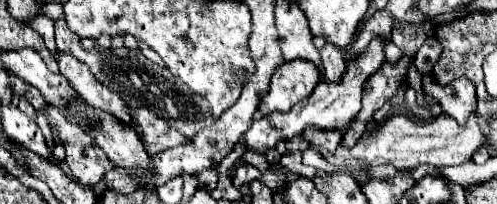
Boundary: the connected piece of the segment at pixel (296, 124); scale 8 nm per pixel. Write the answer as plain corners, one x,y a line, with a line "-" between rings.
371,42
371,46
367,48
367,54
363,54
363,58
355,58
355,62
349,62
347,66
347,74
341,78
341,82
319,82
319,86
313,90
313,94
309,98
305,98
303,102
299,102
299,106
291,108
291,112
273,112
263,116
261,120
255,120
251,130
245,134
245,148
265,154
267,150
273,150
277,146
279,140
291,140
297,134
303,134
303,130
307,126
315,126
315,128
337,128
337,130
345,130
353,118
355,112
361,110
361,94
363,94
363,86
367,82
367,78
385,62
383,58
383,42

